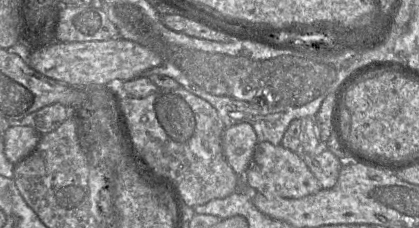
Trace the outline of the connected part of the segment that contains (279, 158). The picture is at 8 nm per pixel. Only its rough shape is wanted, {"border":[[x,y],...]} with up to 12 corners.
{"border":[[258,142],[244,175],[268,198],[322,190],[301,157]]}

